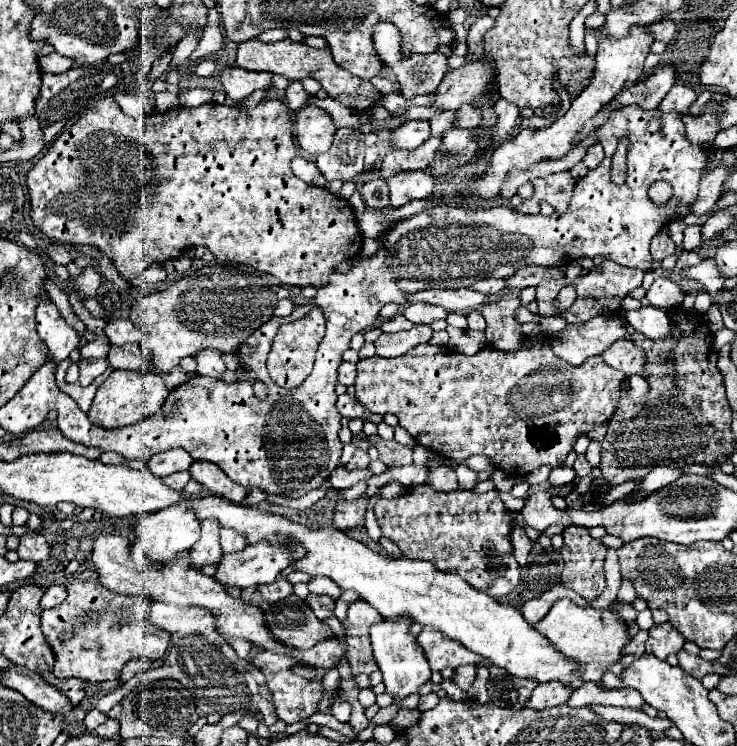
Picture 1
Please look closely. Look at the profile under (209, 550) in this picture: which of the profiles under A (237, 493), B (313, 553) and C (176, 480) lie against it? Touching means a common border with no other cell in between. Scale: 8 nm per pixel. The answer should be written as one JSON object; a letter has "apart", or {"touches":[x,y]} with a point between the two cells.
{"A":"apart","B":{"touches":[214,518]},"C":"apart"}

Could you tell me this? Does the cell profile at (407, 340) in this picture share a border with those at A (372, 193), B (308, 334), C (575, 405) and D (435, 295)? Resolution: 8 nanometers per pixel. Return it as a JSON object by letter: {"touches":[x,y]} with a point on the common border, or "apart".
{"A":"apart","B":"apart","C":{"touches":[403,353]},"D":"apart"}

